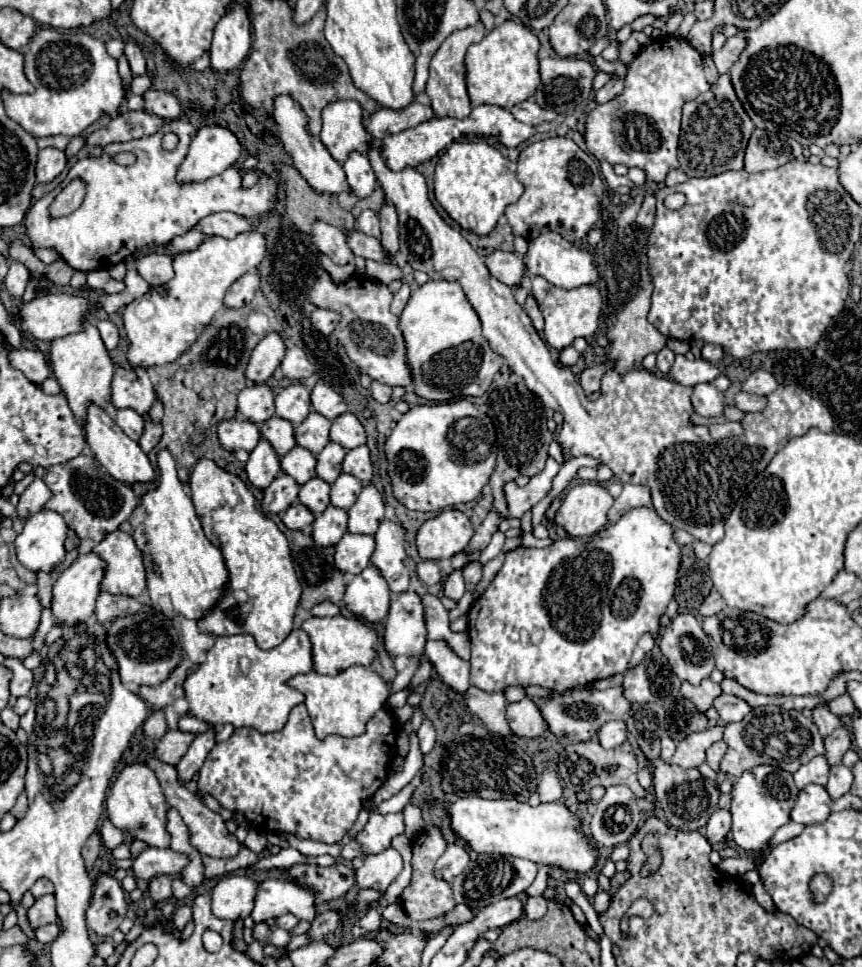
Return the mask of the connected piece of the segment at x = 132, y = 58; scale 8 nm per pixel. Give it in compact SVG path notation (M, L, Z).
M133 42L125 44L125 58L127 58L129 66L131 66L133 76L143 76L145 74L145 58L143 58L141 50Z

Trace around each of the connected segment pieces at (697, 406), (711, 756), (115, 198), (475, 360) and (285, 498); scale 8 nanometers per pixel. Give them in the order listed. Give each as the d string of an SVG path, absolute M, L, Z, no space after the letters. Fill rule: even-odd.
M697 384L691 394L693 410L701 416L721 416L723 414L723 392L711 384Z
M721 740L721 742L715 742L709 750L707 750L707 764L715 770L715 772L719 772L719 762L721 762L721 758L725 756L725 750L727 750L727 744Z
M167 120L159 132L147 138L109 144L103 148L99 158L83 158L77 160L69 170L67 178L59 184L57 190L45 194L41 200L35 200L25 214L27 236L31 238L33 248L53 248L63 256L63 260L81 272L91 270L109 270L109 266L121 262L125 256L135 252L147 244L165 244L173 236L181 236L195 226L199 218L215 212L235 212L245 214L245 218L255 218L265 214L265 210L273 208L275 188L277 184L269 176L261 176L261 180L249 188L241 188L241 170L235 166L227 168L223 174L209 178L207 182L195 182L191 186L179 186L175 182L175 170L179 162L187 156L187 148L191 138L195 136L195 128L183 120ZM163 132L175 132L179 136L179 144L173 152L165 152L161 148ZM113 152L131 152L135 154L135 164L119 166L113 162ZM73 178L83 178L87 182L87 194L83 204L69 216L49 218L47 208L53 202L55 194L67 186Z
M429 280L417 286L399 316L399 328L405 338L413 392L425 400L449 402L461 396L483 396L503 366L503 358L483 338L481 320L457 282Z
M279 474L263 490L261 510L265 514L281 514L297 500L297 492L299 492L299 484L293 478L287 478L287 474Z

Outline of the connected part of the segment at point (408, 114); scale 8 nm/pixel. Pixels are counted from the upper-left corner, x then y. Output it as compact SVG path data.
M413 102L413 104L399 108L399 110L379 108L373 116L365 118L365 128L375 140L379 140L379 138L385 138L387 134L397 134L399 130L419 126L421 122L431 120L433 116L435 114L433 114L431 106Z

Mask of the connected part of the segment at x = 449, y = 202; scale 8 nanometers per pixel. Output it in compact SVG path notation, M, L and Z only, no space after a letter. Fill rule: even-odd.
M457 141L451 144L437 162L433 192L443 210L465 230L489 234L505 208L523 194L523 184L507 168L509 160L487 142Z

